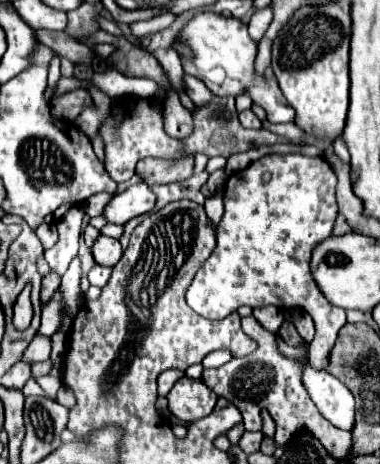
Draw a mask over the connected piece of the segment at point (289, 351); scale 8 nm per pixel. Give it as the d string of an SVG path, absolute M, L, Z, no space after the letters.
M279 338L279 350L281 350L283 356L293 358L293 360L301 360L301 358L307 356L307 346L301 346L301 348L299 346L289 346L281 338Z

